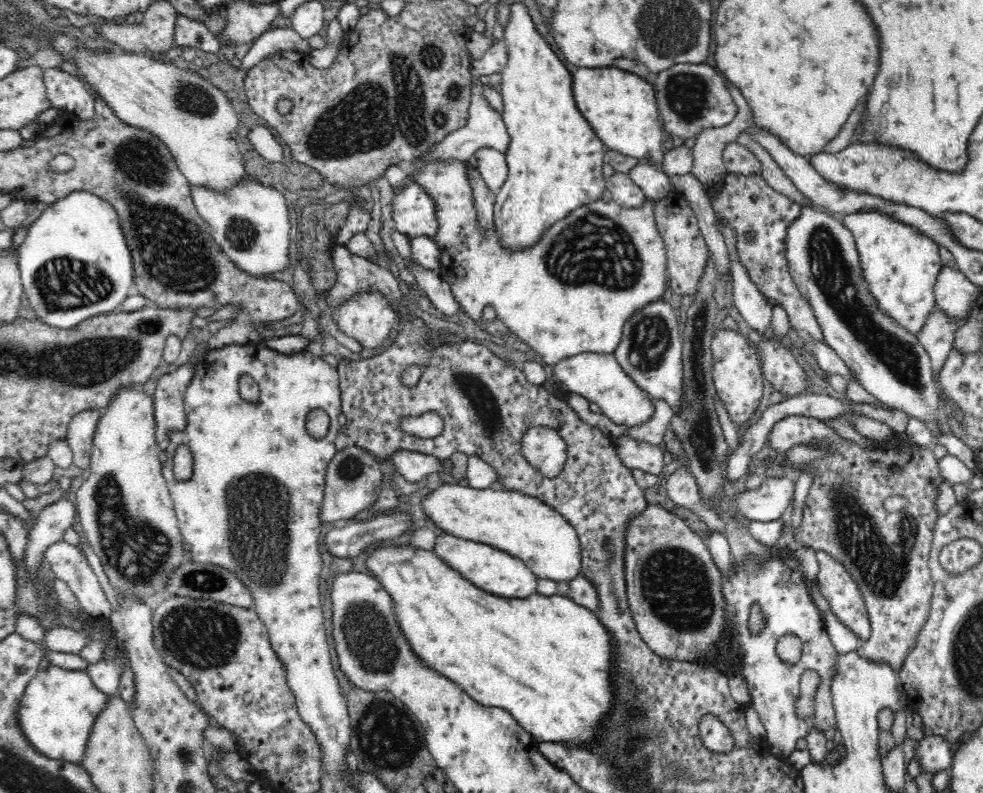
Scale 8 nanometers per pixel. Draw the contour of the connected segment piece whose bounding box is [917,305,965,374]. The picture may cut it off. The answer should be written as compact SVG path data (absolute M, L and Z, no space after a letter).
M937 305L928 312L926 324L922 326L922 330L919 330L917 336L920 345L926 349L931 358L934 374L940 372L940 368L946 362L948 354L953 351L956 332L964 325L964 320L954 322L953 318L949 318Z

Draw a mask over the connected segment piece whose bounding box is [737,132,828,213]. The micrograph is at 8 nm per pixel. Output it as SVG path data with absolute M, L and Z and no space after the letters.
M740 133L737 143L744 145L750 152L756 155L756 159L760 161L760 174L766 179L766 182L778 192L786 195L801 207L812 207L813 210L825 212L826 208L814 205L812 201L796 188L792 179L779 167L779 164L766 152L766 149L760 146L760 143L754 142L754 139L748 133Z

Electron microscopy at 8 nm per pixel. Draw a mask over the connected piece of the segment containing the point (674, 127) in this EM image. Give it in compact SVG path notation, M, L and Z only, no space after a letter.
M683 63L671 66L655 74L652 85L655 87L665 137L676 136L691 144L703 130L726 126L737 114L737 106L728 92L726 78L722 78L722 73L711 65L700 63L692 66L692 63Z

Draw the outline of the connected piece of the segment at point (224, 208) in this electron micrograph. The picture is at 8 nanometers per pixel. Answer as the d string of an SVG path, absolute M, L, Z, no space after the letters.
M246 174L226 190L190 184L190 196L198 215L210 225L214 241L239 270L252 277L270 277L286 268L290 214L284 196L275 187Z

